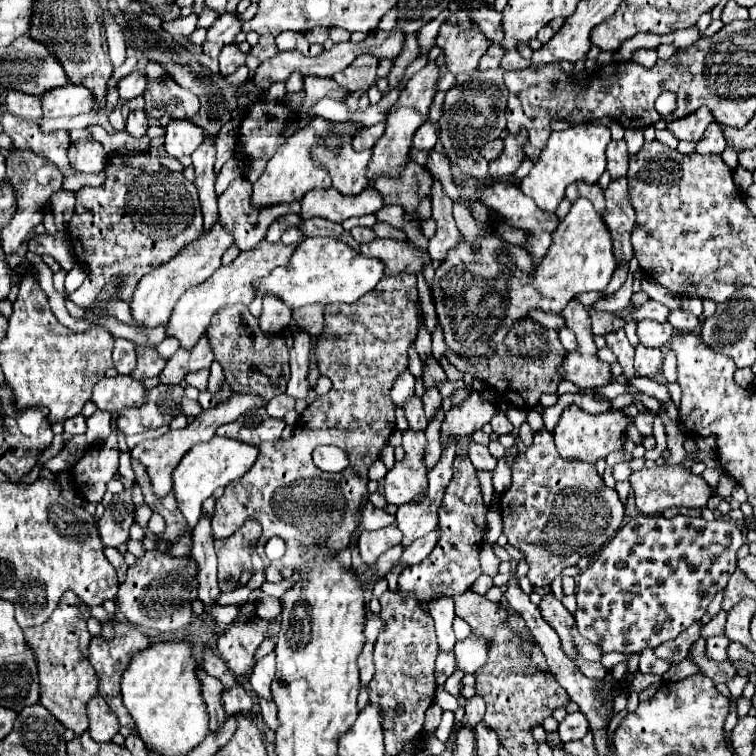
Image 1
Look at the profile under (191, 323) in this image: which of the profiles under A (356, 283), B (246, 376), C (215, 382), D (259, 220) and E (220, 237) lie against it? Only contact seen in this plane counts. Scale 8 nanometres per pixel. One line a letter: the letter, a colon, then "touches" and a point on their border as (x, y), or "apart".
A: touches (275, 268)
B: touches (219, 308)
C: apart
D: touches (253, 246)
E: touches (188, 289)

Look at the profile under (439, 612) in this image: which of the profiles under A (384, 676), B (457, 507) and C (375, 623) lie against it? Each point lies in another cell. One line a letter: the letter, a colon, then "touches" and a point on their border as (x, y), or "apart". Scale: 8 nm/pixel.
A: touches (434, 628)
B: touches (437, 596)
C: apart

